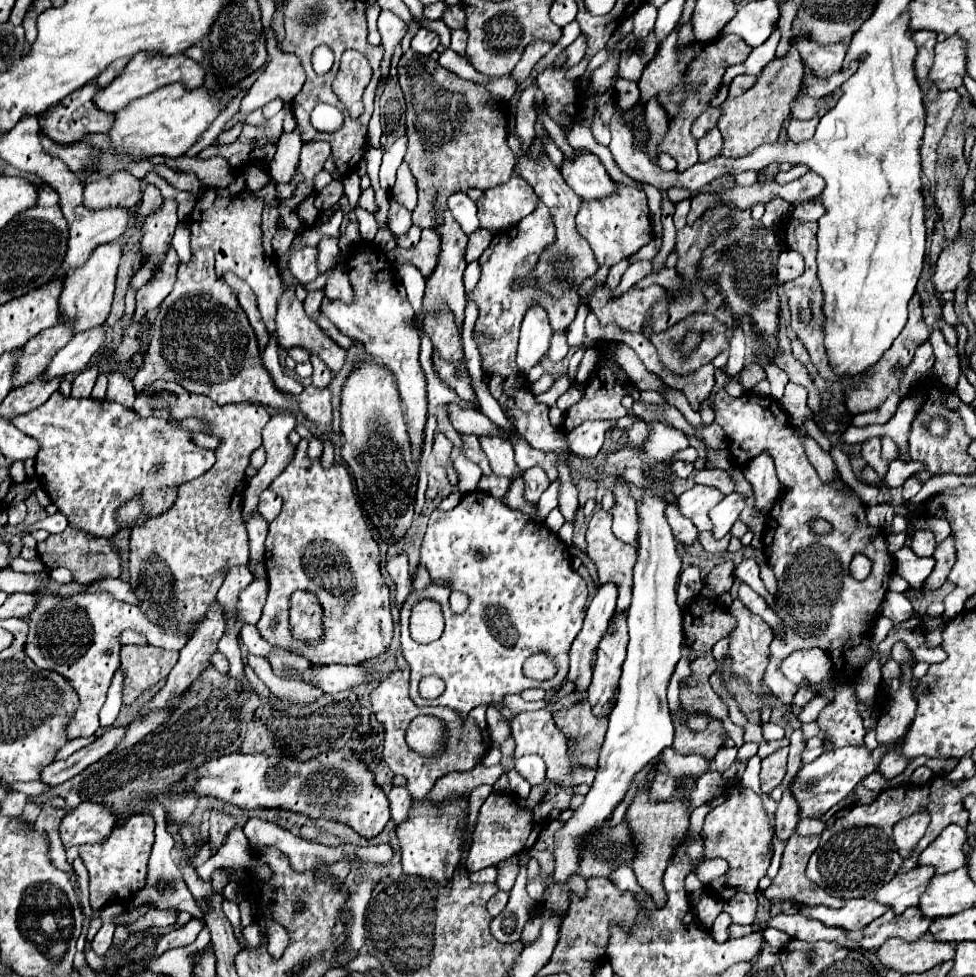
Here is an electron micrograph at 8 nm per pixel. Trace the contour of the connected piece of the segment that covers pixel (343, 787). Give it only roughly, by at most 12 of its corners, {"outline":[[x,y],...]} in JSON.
{"outline":[[351,750],[235,752],[165,790],[381,834],[389,800]]}

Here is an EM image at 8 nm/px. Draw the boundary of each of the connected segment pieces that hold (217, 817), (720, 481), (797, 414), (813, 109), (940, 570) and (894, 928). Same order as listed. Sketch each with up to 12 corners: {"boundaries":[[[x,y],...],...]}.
{"boundaries":[[[213,810],[209,846],[213,854],[225,844],[229,830],[243,828],[245,816],[235,818]],[[699,470],[695,484],[715,486],[723,494],[735,490],[725,470]],[[787,382],[779,404],[793,426],[803,426],[813,412],[807,408],[807,390]],[[801,95],[793,101],[793,118],[809,120],[817,113],[818,100],[809,100],[810,96]],[[955,536],[937,544],[927,580],[937,590],[955,564]],[[917,906],[887,912],[863,930],[859,948],[875,952],[893,936],[927,934],[933,920]]]}

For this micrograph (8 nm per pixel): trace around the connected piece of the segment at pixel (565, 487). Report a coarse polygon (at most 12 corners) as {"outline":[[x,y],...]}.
{"outline":[[563,462],[557,464],[561,480],[559,508],[573,522],[577,488]]}

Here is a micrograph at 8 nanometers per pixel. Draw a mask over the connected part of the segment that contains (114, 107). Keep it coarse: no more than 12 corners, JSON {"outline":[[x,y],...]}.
{"outline":[[139,52],[97,108],[117,112],[161,86],[197,88],[205,70],[185,54]]}

